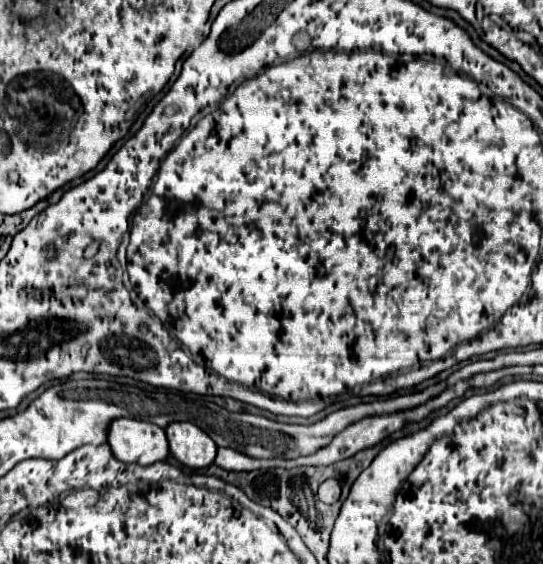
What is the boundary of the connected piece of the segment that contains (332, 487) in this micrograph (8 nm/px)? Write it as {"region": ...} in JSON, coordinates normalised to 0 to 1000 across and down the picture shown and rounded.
{"region":[[[600,851],[589,862],[589,887],[600,894],[615,894],[626,883],[626,858],[622,851]]]}

